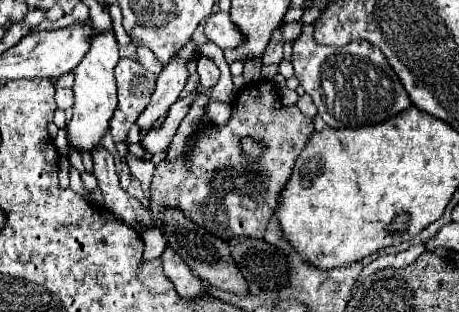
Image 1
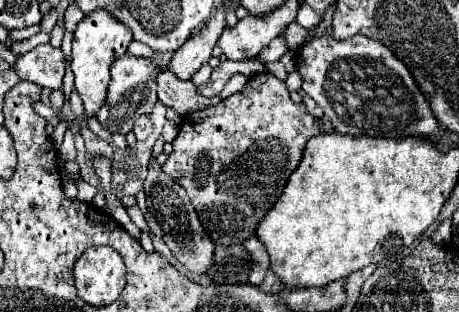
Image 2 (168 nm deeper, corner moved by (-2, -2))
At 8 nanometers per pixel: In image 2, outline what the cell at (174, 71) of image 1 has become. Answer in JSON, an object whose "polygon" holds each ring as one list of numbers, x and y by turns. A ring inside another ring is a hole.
{"polygon":[[219,8,213,18,209,18,205,24,201,24,195,34,181,46,173,58,169,60,167,68,171,74,183,80,191,80,191,76,209,62,211,50,217,44,217,38,221,36,221,30,225,28,225,12]]}

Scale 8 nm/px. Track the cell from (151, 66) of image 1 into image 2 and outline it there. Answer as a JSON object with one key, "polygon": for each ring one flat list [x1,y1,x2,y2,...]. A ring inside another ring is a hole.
{"polygon":[[159,70,157,76,157,96,167,108,175,108,181,116,219,102,219,98,201,98,193,82,177,80,173,74,163,70]]}

